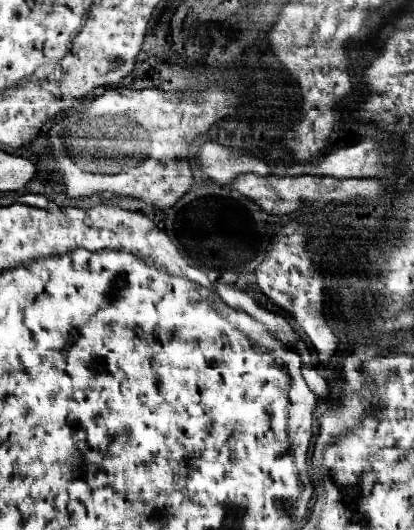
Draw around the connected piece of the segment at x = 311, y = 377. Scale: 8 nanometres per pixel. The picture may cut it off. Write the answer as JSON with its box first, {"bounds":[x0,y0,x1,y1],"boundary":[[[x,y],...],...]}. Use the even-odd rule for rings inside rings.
{"bounds":[302,365,328,397],"boundary":[[[302,365],[302,377],[308,383],[308,387],[318,395],[318,397],[326,397],[328,395],[328,385],[326,381],[316,373],[316,369],[312,365]]]}

